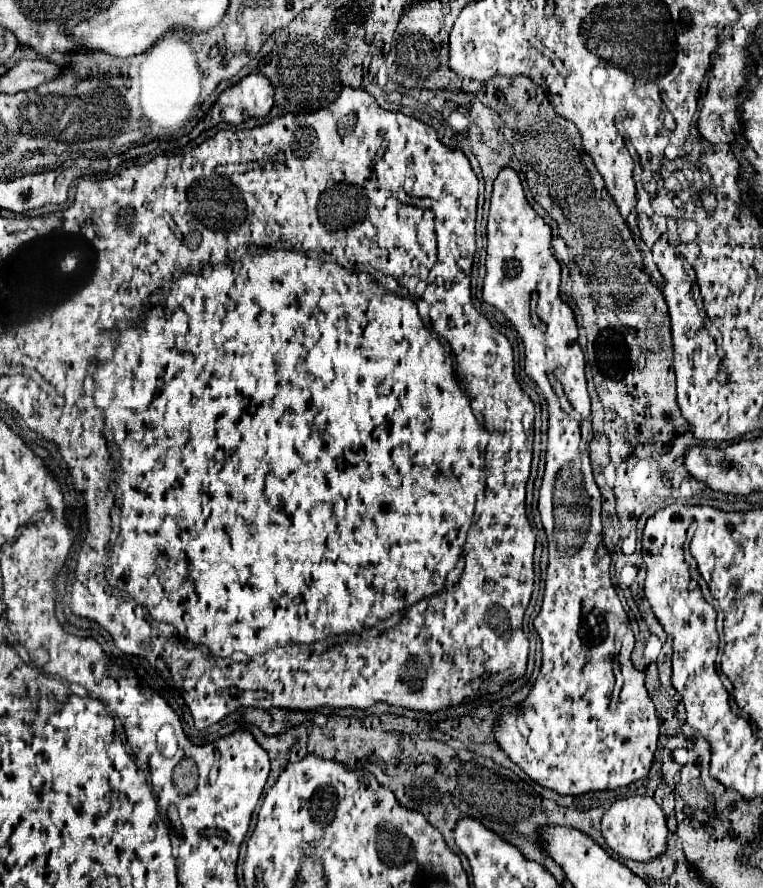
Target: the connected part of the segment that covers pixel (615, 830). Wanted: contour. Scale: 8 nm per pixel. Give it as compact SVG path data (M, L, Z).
M634 795L628 799L616 801L602 817L602 835L606 843L626 859L634 861L650 861L664 853L666 841L668 841L668 827L666 817L658 803L652 797L646 795Z

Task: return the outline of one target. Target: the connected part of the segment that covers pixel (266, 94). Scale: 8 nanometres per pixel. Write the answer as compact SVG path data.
M250 73L242 77L236 85L228 87L210 109L214 119L224 119L226 123L242 123L248 117L264 117L272 109L274 87L262 73Z

